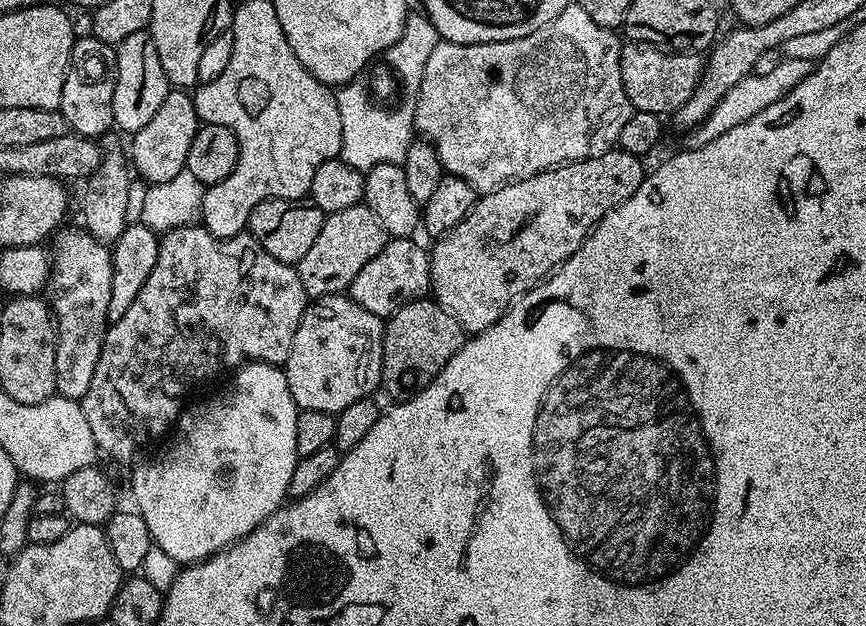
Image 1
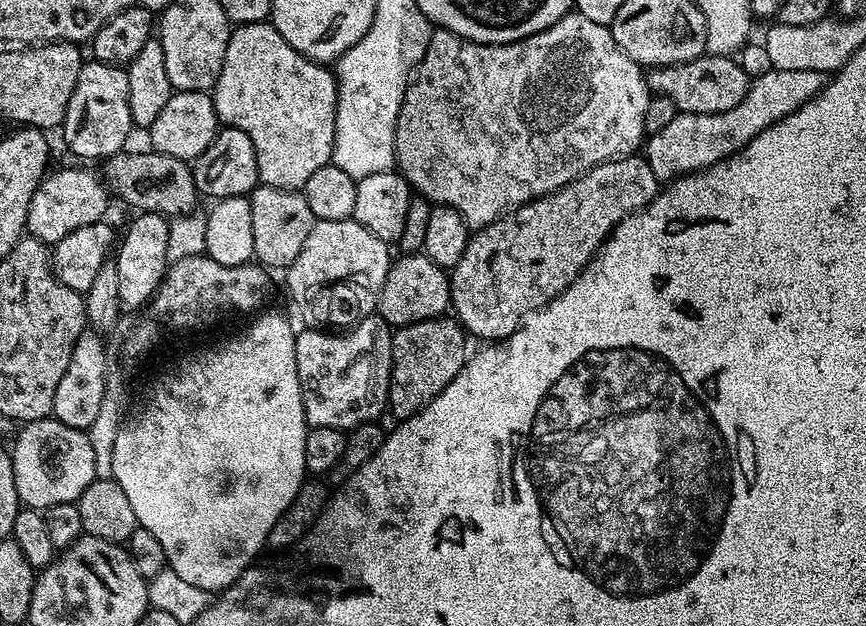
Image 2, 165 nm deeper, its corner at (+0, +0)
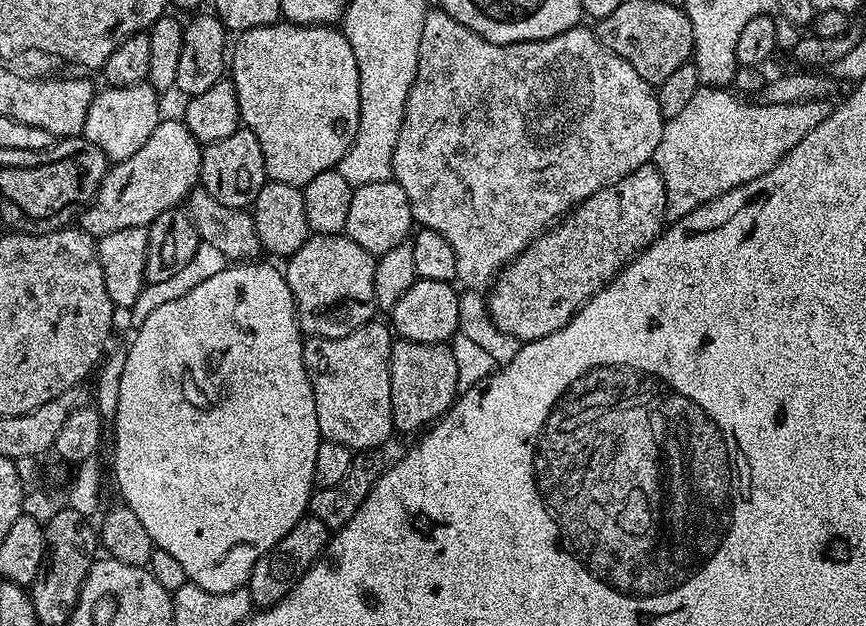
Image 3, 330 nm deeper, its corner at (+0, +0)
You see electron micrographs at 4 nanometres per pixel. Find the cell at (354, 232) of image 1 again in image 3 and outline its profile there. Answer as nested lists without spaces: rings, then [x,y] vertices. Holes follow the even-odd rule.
[[[347,234],[309,235],[301,248],[287,257],[284,277],[296,303],[296,321],[305,337],[317,340],[342,338],[377,315],[374,298],[374,270],[377,257],[371,256]]]

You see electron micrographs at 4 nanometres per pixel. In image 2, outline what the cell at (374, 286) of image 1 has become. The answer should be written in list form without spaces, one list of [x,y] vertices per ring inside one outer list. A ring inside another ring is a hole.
[[[404,254],[393,259],[392,268],[386,274],[386,282],[380,291],[378,314],[387,324],[405,328],[408,324],[445,315],[452,298],[450,276],[423,254]]]

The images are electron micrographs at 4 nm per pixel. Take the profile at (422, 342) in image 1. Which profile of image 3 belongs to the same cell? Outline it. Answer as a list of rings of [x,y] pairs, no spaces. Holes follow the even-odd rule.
[[[393,339],[390,350],[390,406],[392,426],[397,433],[419,433],[435,424],[452,407],[461,387],[460,364],[448,347],[447,343]]]

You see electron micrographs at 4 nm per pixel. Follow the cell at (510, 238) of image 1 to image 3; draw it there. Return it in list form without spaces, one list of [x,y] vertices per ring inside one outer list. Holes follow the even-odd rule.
[[[651,163],[644,164],[638,170],[634,170],[633,173],[626,174],[626,176],[616,184],[608,185],[602,190],[590,194],[590,198],[586,198],[582,203],[576,205],[569,215],[563,217],[559,222],[541,232],[540,235],[537,236],[536,239],[531,240],[531,242],[529,242],[505,268],[500,269],[500,275],[492,281],[486,292],[489,316],[493,320],[495,326],[521,342],[546,338],[546,334],[554,334],[554,330],[562,330],[562,326],[566,326],[566,322],[570,322],[570,318],[573,314],[575,314],[591,296],[596,292],[599,292],[604,285],[611,282],[611,280],[613,280],[613,278],[615,278],[616,275],[634,259],[637,252],[641,252],[643,248],[647,248],[649,244],[654,243],[657,236],[659,236],[666,227],[665,210],[666,186],[662,182],[658,170]]]

